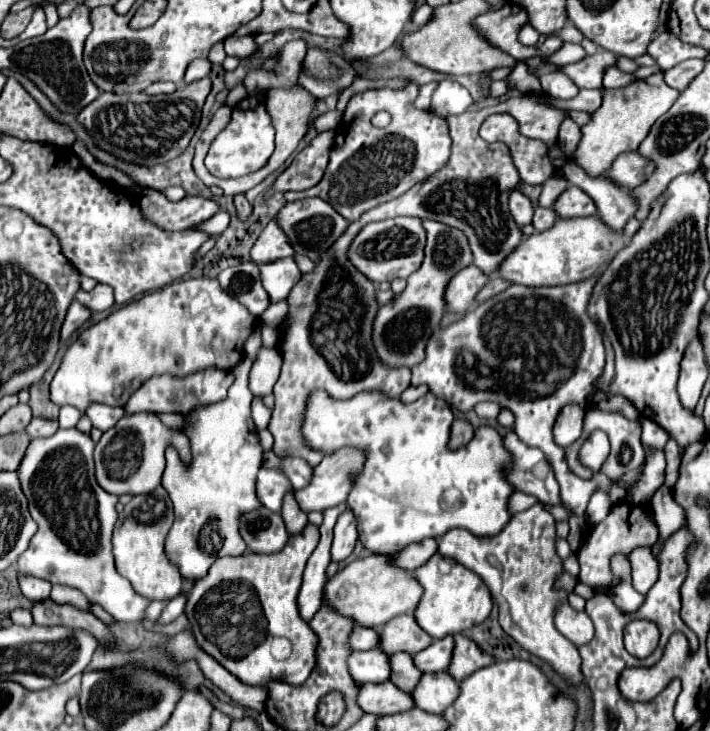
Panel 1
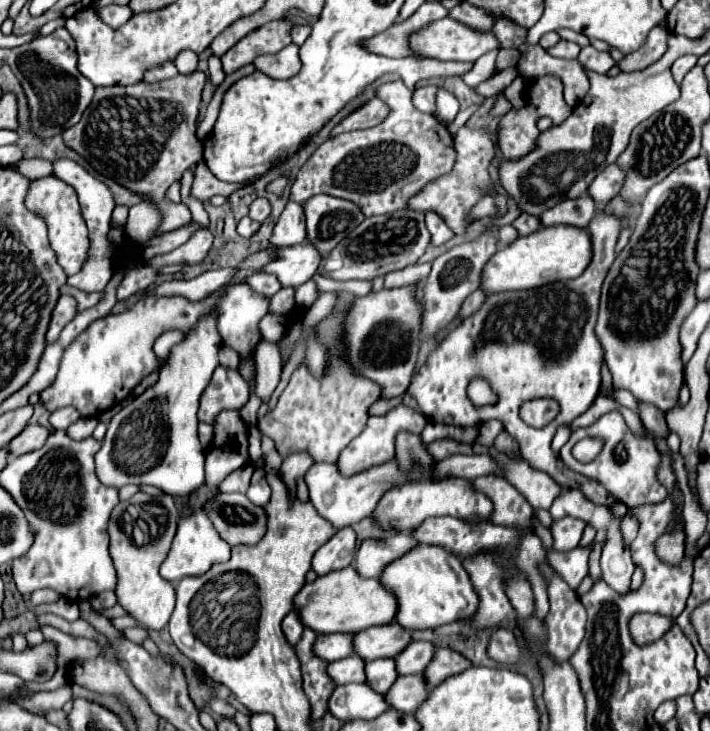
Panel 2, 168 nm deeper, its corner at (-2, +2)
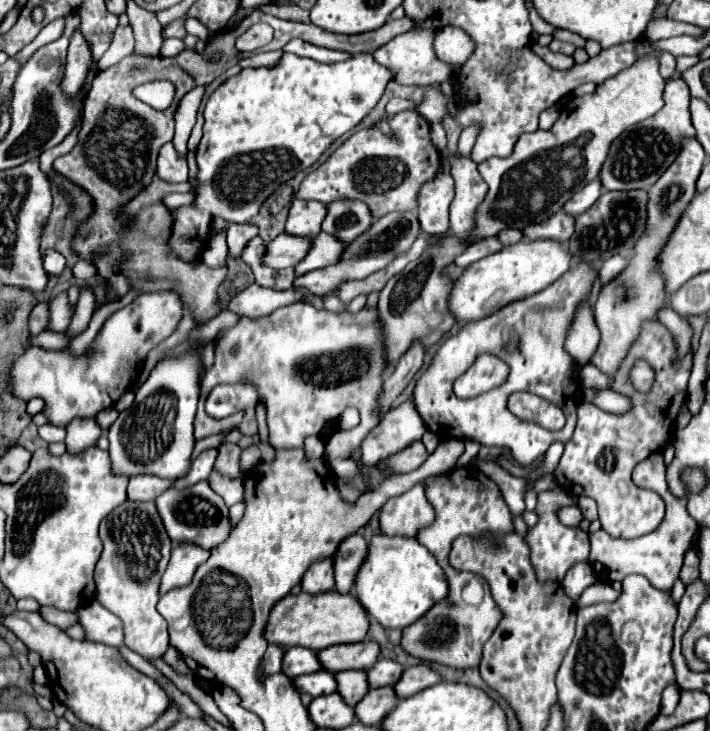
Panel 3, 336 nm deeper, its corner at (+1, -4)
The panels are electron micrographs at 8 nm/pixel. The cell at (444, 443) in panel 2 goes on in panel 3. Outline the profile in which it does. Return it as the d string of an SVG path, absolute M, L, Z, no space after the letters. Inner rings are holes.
M416 441L412 443L412 447L406 447L406 451L392 455L392 459L380 463L378 467L390 467L394 473L410 473L418 469L426 459L428 459L428 451L424 449L423 443Z

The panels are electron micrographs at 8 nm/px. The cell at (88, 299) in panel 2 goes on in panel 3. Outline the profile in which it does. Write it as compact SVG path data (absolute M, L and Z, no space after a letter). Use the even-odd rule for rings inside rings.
M58 293L50 301L50 331L66 331L74 317L74 305L70 305L66 293Z

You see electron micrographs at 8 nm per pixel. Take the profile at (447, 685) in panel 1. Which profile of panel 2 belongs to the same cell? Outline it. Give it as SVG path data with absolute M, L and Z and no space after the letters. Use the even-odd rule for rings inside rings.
M405 675L391 685L391 689L385 693L387 703L391 709L401 713L415 713L417 707L427 697L427 685L423 681L423 675Z

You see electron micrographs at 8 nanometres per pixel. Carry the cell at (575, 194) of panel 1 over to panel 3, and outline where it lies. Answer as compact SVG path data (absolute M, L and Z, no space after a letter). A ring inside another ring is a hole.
M558 211L556 215L552 215L550 219L530 225L524 229L524 237L530 241L538 241L538 239L554 239L554 241L570 241L570 237L574 235L574 223L576 219L564 211Z

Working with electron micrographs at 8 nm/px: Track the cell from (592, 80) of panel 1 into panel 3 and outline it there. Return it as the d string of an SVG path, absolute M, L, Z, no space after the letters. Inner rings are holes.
M446 25L436 31L436 55L452 65L464 65L472 53L476 51L476 43L470 35L464 33L464 29Z

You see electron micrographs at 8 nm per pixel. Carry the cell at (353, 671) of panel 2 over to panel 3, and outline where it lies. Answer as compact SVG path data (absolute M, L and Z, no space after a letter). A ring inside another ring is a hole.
M316 671L312 675L302 675L300 679L294 679L294 685L298 691L306 691L312 697L320 697L320 695L328 695L338 691L338 681L336 681L336 673L332 671Z

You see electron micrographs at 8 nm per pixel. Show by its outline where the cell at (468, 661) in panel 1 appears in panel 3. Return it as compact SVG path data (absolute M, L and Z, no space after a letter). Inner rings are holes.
M418 665L418 667L404 669L404 675L394 685L394 689L396 689L398 699L406 699L406 697L412 697L412 695L424 691L426 687L440 683L440 681L442 681L442 675L438 671L430 669L428 665Z

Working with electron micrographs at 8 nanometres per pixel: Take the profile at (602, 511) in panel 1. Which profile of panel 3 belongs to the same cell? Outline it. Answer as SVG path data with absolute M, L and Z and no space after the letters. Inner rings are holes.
M580 561L580 563L574 563L574 565L568 569L568 573L566 573L564 579L562 579L562 587L564 587L566 595L568 595L572 601L576 601L576 599L580 597L580 593L582 593L588 585L592 585L596 579L598 579L598 575L596 575L596 571L592 571L592 565L586 563L586 561Z

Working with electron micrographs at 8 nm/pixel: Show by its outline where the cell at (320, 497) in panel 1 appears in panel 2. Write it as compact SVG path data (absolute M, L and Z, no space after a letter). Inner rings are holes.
M399 403L397 407L389 409L385 415L381 417L369 417L367 421L367 427L363 429L363 433L359 437L355 437L345 449L343 453L339 455L339 469L343 475L353 475L353 473L359 473L363 469L369 469L371 465L383 465L387 463L389 459L395 457L395 437L399 431L409 431L409 433L415 433L415 435L421 435L423 427L427 425L427 417L403 403Z

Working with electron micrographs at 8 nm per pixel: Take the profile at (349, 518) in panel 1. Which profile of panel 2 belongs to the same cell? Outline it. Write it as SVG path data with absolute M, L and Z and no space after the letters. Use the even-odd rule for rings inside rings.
M343 527L337 531L335 537L331 537L315 555L311 561L311 569L321 577L331 571L339 571L343 567L349 567L355 557L355 531L351 527Z

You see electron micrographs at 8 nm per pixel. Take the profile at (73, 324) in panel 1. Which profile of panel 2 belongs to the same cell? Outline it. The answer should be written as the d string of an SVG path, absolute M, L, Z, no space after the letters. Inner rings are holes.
M61 295L53 313L51 313L51 325L47 329L47 343L53 343L61 329L77 315L77 309L75 309L75 299L69 297L69 295Z

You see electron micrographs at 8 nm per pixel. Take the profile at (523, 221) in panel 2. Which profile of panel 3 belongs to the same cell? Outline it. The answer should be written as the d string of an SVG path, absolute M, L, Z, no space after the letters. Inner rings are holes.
M504 229L498 233L498 239L504 243L504 245L512 245L512 243L518 243L522 241L524 233L520 229Z

